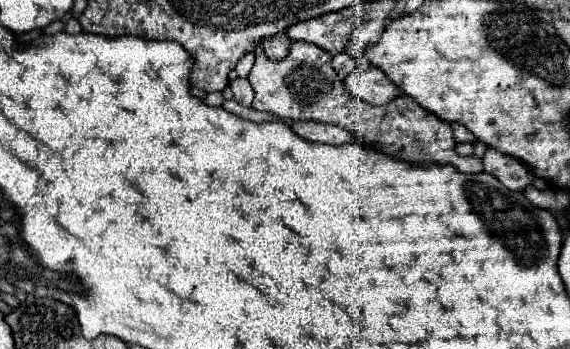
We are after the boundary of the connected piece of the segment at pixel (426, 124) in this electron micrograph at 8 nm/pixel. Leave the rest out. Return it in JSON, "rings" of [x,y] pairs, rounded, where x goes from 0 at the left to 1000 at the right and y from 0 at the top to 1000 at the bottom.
{"rings":[[[530,115],[509,120],[505,160],[495,178],[477,178],[467,166],[460,143],[460,120],[449,126],[449,178],[435,212],[435,229],[449,264],[442,309],[477,321],[495,338],[512,344],[551,344],[551,350],[575,350],[600,361],[625,384],[632,413],[656,413],[674,441],[695,447],[698,458],[719,464],[765,464],[765,470],[793,470],[807,493],[835,499],[846,493],[846,458],[835,447],[811,453],[796,424],[800,401],[793,384],[789,355],[772,338],[761,338],[758,321],[744,315],[726,292],[726,281],[702,269],[695,287],[677,304],[653,304],[621,281],[593,223],[589,201],[582,195],[582,160]]]}

